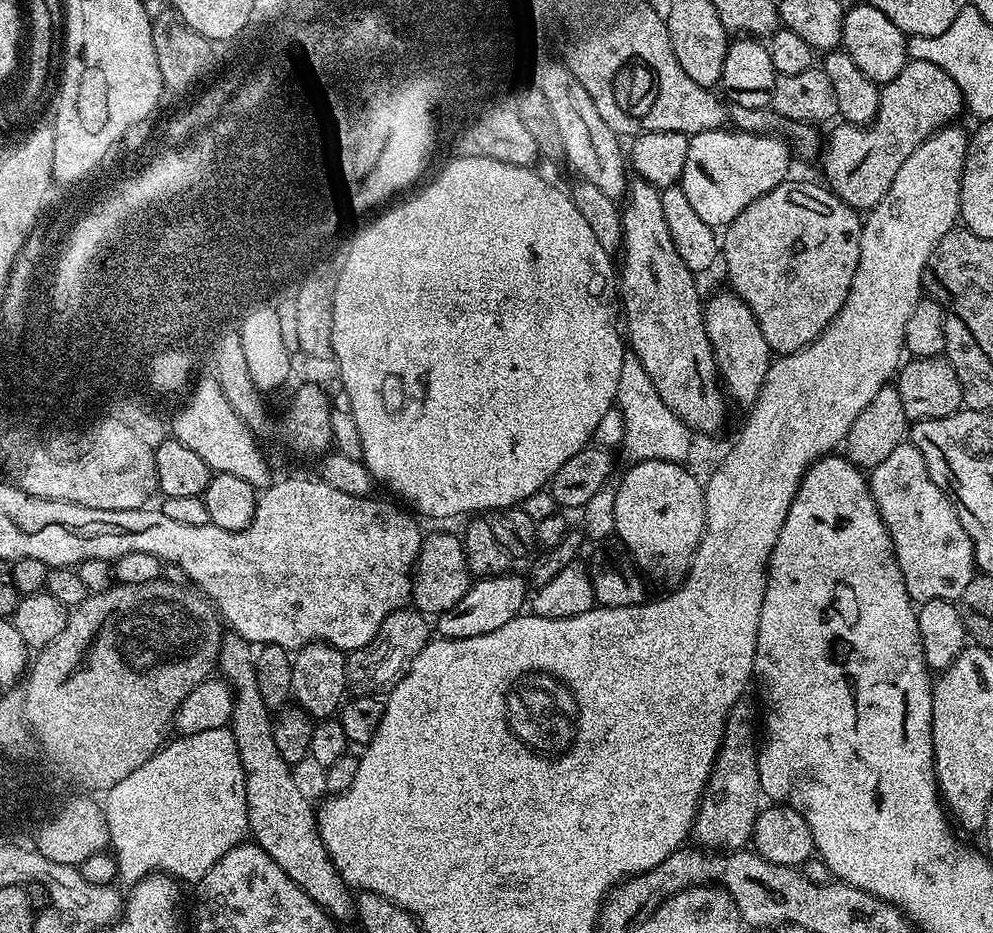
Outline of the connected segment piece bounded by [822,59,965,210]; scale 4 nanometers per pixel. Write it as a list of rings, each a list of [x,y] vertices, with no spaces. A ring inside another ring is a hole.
[[[909,59],[906,66],[902,66],[902,74],[894,78],[888,84],[880,88],[880,101],[876,117],[872,119],[870,126],[861,126],[859,124],[849,124],[840,122],[835,125],[836,129],[828,136],[828,145],[826,143],[822,148],[822,157],[824,156],[824,180],[829,192],[836,195],[839,200],[849,204],[851,208],[857,210],[870,210],[890,190],[890,182],[894,182],[894,174],[926,142],[929,136],[935,134],[940,128],[949,127],[952,120],[959,114],[960,108],[965,107],[964,93],[960,91],[959,86],[946,74],[946,70],[938,70],[934,62],[918,62]]]

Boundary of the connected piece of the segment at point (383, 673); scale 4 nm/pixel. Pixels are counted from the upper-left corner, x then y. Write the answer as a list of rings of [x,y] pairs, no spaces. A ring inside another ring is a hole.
[[[412,606],[390,613],[369,644],[347,653],[349,689],[362,696],[383,697],[394,686],[398,686],[398,682],[410,670],[414,658],[430,639],[430,624],[424,620],[427,620],[425,613],[417,612]]]

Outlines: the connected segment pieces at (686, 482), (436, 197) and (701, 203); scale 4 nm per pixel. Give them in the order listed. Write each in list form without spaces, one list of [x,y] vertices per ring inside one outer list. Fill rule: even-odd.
[[[641,460],[633,463],[631,467],[616,484],[612,515],[615,535],[649,585],[657,584],[658,587],[664,588],[660,590],[675,590],[688,579],[688,571],[692,569],[692,556],[704,533],[704,484],[696,481],[680,462]]]
[[[460,154],[460,155],[457,155],[457,156],[458,156],[458,158],[457,158],[457,160],[452,160],[452,161],[450,161],[450,162],[449,162],[449,164],[448,164],[448,165],[446,165],[446,166],[445,166],[445,168],[444,168],[444,169],[442,169],[442,170],[441,170],[441,172],[440,172],[440,173],[438,173],[438,174],[437,174],[437,176],[436,176],[436,181],[434,181],[434,182],[433,182],[433,184],[428,184],[428,185],[426,185],[426,186],[425,186],[425,188],[424,188],[424,189],[422,189],[422,190],[421,190],[421,192],[420,192],[420,193],[418,193],[418,194],[417,194],[417,196],[416,196],[416,197],[414,197],[414,198],[413,198],[413,200],[408,200],[408,201],[406,201],[406,202],[405,202],[405,204],[400,204],[400,205],[398,205],[398,206],[397,206],[397,208],[392,208],[392,209],[390,209],[390,210],[389,210],[389,212],[386,212],[386,211],[387,211],[387,210],[384,210],[384,211],[381,211],[381,212],[380,212],[380,213],[379,213],[379,215],[380,215],[380,214],[381,214],[381,216],[380,216],[380,217],[378,217],[378,218],[377,218],[377,220],[376,220],[376,221],[374,221],[374,222],[373,222],[373,224],[372,224],[372,225],[370,225],[370,226],[369,226],[369,228],[364,228],[364,229],[362,229],[362,230],[361,230],[361,232],[360,232],[360,233],[358,233],[358,234],[357,234],[357,236],[356,236],[356,237],[354,237],[354,238],[353,238],[353,240],[352,240],[352,245],[350,245],[350,246],[349,246],[349,248],[348,248],[348,253],[346,253],[346,254],[345,254],[345,256],[342,256],[342,262],[343,262],[343,263],[344,263],[344,265],[345,265],[345,266],[346,266],[346,275],[345,275],[345,276],[344,276],[344,277],[343,277],[343,278],[342,278],[342,292],[341,292],[341,295],[342,295],[342,299],[341,299],[341,303],[340,303],[340,305],[339,305],[339,306],[338,306],[338,344],[337,344],[337,345],[336,345],[336,347],[335,347],[335,348],[336,348],[336,349],[337,349],[337,350],[338,350],[338,351],[339,351],[339,352],[340,352],[340,358],[339,358],[339,360],[337,360],[337,361],[335,361],[335,362],[334,362],[334,364],[335,364],[335,367],[336,367],[336,368],[337,368],[337,369],[338,369],[338,370],[340,370],[340,376],[338,376],[338,380],[339,380],[339,383],[341,383],[341,384],[343,384],[343,385],[344,385],[344,389],[345,389],[345,390],[346,390],[346,394],[350,394],[350,410],[351,410],[351,411],[352,411],[352,413],[353,413],[353,414],[354,414],[354,423],[355,423],[355,424],[357,424],[357,426],[358,426],[358,438],[362,438],[362,454],[363,454],[363,455],[364,455],[364,458],[363,458],[363,461],[364,461],[364,464],[365,464],[365,466],[367,466],[367,468],[368,468],[368,472],[369,472],[369,474],[370,474],[370,475],[371,475],[371,476],[372,476],[372,479],[373,479],[373,481],[375,481],[375,483],[376,483],[376,484],[377,484],[377,485],[380,485],[380,484],[385,484],[385,486],[386,486],[386,487],[388,487],[388,488],[389,488],[389,490],[390,490],[390,491],[392,491],[392,492],[393,492],[393,494],[392,494],[392,493],[391,493],[391,495],[392,495],[392,496],[393,496],[393,497],[396,497],[396,496],[401,496],[401,498],[400,498],[400,497],[396,497],[396,498],[399,498],[399,499],[400,499],[400,500],[401,500],[401,501],[403,501],[403,503],[404,503],[404,504],[405,504],[405,505],[407,505],[407,507],[408,507],[408,508],[409,508],[409,509],[412,509],[412,510],[415,510],[415,511],[416,511],[416,512],[417,512],[417,513],[419,513],[419,515],[420,515],[420,516],[421,516],[421,517],[423,517],[423,516],[422,516],[422,515],[424,515],[424,516],[433,516],[433,518],[434,518],[434,519],[436,519],[436,520],[444,520],[444,519],[446,519],[446,518],[447,518],[447,516],[460,516],[460,515],[462,515],[462,514],[463,514],[463,512],[472,512],[472,513],[468,513],[468,514],[491,514],[491,513],[493,513],[493,512],[495,512],[495,511],[497,511],[497,510],[499,510],[499,509],[501,509],[501,508],[514,508],[514,507],[517,507],[517,506],[520,506],[520,505],[523,505],[523,504],[524,504],[524,503],[525,503],[525,502],[528,502],[528,501],[524,501],[524,500],[528,500],[528,499],[530,499],[530,498],[531,498],[531,496],[532,496],[532,495],[534,495],[534,494],[535,494],[535,492],[536,492],[536,491],[538,491],[538,490],[539,490],[539,488],[544,488],[544,489],[547,489],[547,488],[548,488],[548,487],[549,487],[549,484],[550,484],[550,481],[551,481],[551,479],[552,479],[552,476],[553,476],[553,475],[554,475],[554,473],[555,473],[555,472],[556,472],[556,471],[557,471],[557,470],[558,470],[558,466],[562,466],[562,462],[566,462],[566,461],[568,461],[568,460],[569,460],[569,458],[574,458],[574,454],[578,454],[578,453],[579,453],[579,452],[581,452],[581,450],[583,450],[583,449],[584,449],[584,448],[587,448],[587,447],[589,447],[589,444],[590,444],[590,441],[591,441],[591,438],[592,438],[592,435],[593,435],[593,434],[594,434],[594,426],[598,426],[598,421],[600,421],[600,420],[601,420],[601,419],[602,419],[602,417],[604,417],[604,415],[605,415],[605,414],[606,414],[606,410],[610,410],[610,409],[611,409],[611,408],[612,408],[612,407],[614,407],[614,405],[615,405],[615,403],[616,403],[616,395],[617,395],[617,394],[618,394],[618,377],[619,377],[619,374],[620,374],[620,372],[621,372],[621,370],[622,370],[622,358],[623,358],[623,357],[624,357],[624,355],[625,355],[625,354],[626,354],[626,340],[625,340],[625,337],[624,337],[624,336],[623,336],[623,335],[622,335],[622,332],[621,332],[621,329],[620,329],[620,328],[619,328],[619,327],[618,327],[618,316],[617,316],[617,312],[618,312],[618,288],[617,288],[617,285],[616,285],[616,283],[617,283],[617,280],[618,280],[618,276],[617,276],[617,273],[616,273],[616,272],[615,272],[615,271],[614,271],[614,264],[613,264],[613,268],[612,268],[612,260],[613,260],[613,257],[612,257],[612,256],[611,256],[611,255],[610,255],[610,253],[608,253],[608,252],[607,252],[607,251],[606,251],[606,250],[605,250],[605,249],[604,249],[604,247],[603,247],[603,246],[602,246],[602,242],[598,242],[598,238],[594,238],[594,230],[590,230],[590,225],[588,225],[588,223],[586,223],[586,218],[582,218],[582,214],[581,214],[581,213],[580,213],[580,211],[579,211],[579,210],[578,210],[578,206],[574,206],[574,202],[573,202],[573,201],[572,201],[572,197],[571,197],[571,195],[569,195],[569,193],[568,193],[568,192],[567,192],[567,191],[565,191],[565,189],[564,189],[564,192],[563,192],[563,190],[562,190],[562,189],[560,189],[560,188],[555,188],[555,186],[554,186],[554,184],[555,184],[555,183],[552,183],[552,182],[549,182],[549,181],[548,181],[548,180],[547,180],[547,179],[544,179],[544,178],[543,178],[543,177],[541,177],[541,176],[540,176],[540,173],[539,173],[539,171],[536,171],[536,170],[533,170],[533,169],[532,169],[532,168],[531,168],[531,167],[527,167],[527,168],[519,168],[519,167],[518,167],[518,166],[510,166],[510,165],[509,165],[509,164],[507,164],[507,163],[506,163],[506,162],[498,162],[498,161],[497,161],[497,160],[495,160],[495,159],[494,159],[494,158],[482,158],[482,157],[481,157],[481,156],[465,156],[465,155],[463,155],[463,154]]]
[[[723,127],[689,139],[686,166],[682,166],[678,187],[684,191],[702,222],[711,228],[723,229],[734,222],[734,218],[738,218],[738,214],[742,214],[750,202],[789,179],[790,148],[780,136],[781,141],[776,136],[779,135],[741,132]]]

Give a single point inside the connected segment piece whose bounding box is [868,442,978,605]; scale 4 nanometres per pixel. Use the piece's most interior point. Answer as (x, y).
(935, 554)

